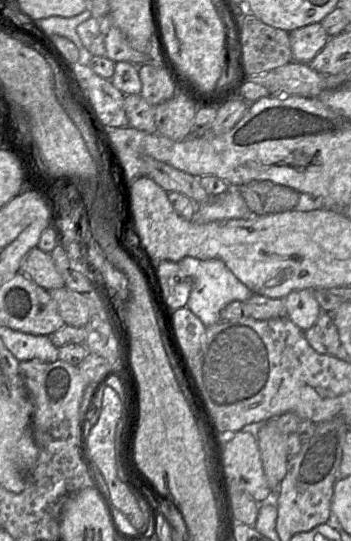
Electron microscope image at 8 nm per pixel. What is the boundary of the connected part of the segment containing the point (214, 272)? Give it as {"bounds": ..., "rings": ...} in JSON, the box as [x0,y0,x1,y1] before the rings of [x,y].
{"bounds":[178,257,254,327],"rings":[[[185,257],[178,262],[178,265],[189,279],[191,288],[186,307],[206,327],[210,327],[220,321],[220,311],[227,304],[232,301],[246,301],[254,294],[219,259],[200,260],[194,257]]]}

